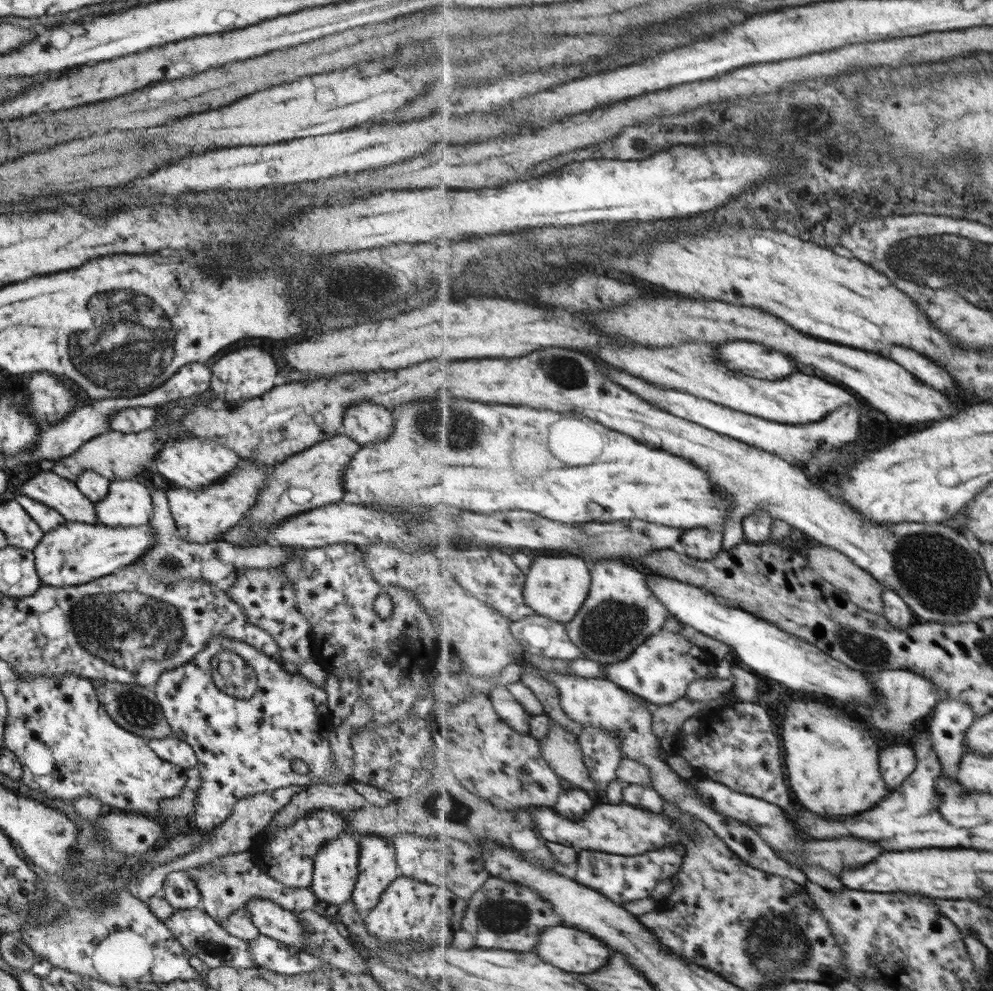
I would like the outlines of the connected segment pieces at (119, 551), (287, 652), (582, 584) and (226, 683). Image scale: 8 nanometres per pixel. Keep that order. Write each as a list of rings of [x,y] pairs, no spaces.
[[[65,521],[59,527],[45,532],[33,548],[34,569],[38,574],[40,584],[55,587],[83,585],[95,578],[107,576],[118,568],[127,567],[133,559],[141,556],[154,545],[152,534],[149,524],[139,527],[107,527],[99,523],[91,525]]]
[[[277,567],[246,568],[236,574],[236,581],[227,592],[232,601],[239,603],[247,622],[267,631],[276,641],[278,648],[277,659],[280,663],[291,663],[301,666],[311,659],[311,631],[304,616],[296,611],[294,590]]]
[[[539,556],[531,565],[524,584],[524,599],[537,615],[568,624],[586,604],[592,585],[591,566],[579,556]]]
[[[231,651],[214,655],[209,664],[213,684],[233,698],[248,700],[257,688],[253,669]]]

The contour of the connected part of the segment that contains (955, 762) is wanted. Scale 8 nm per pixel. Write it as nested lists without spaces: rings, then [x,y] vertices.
[[[941,700],[930,720],[929,733],[942,760],[944,773],[957,776],[962,756],[968,744],[966,734],[977,718],[972,706],[963,700]]]

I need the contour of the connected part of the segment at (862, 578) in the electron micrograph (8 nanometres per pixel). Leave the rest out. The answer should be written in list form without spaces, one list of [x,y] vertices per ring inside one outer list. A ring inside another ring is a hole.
[[[820,544],[815,547],[805,548],[805,555],[810,560],[810,565],[820,574],[826,578],[830,583],[834,583],[843,592],[848,594],[851,602],[865,610],[873,613],[883,614],[886,603],[884,600],[884,585],[875,578],[868,570],[862,566],[855,564],[851,558],[842,551],[835,550],[831,546]]]

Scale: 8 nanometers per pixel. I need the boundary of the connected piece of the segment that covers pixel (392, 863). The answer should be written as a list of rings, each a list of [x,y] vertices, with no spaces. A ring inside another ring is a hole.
[[[361,834],[358,840],[357,879],[349,902],[356,912],[364,915],[377,905],[383,890],[401,876],[395,851],[388,838]]]

